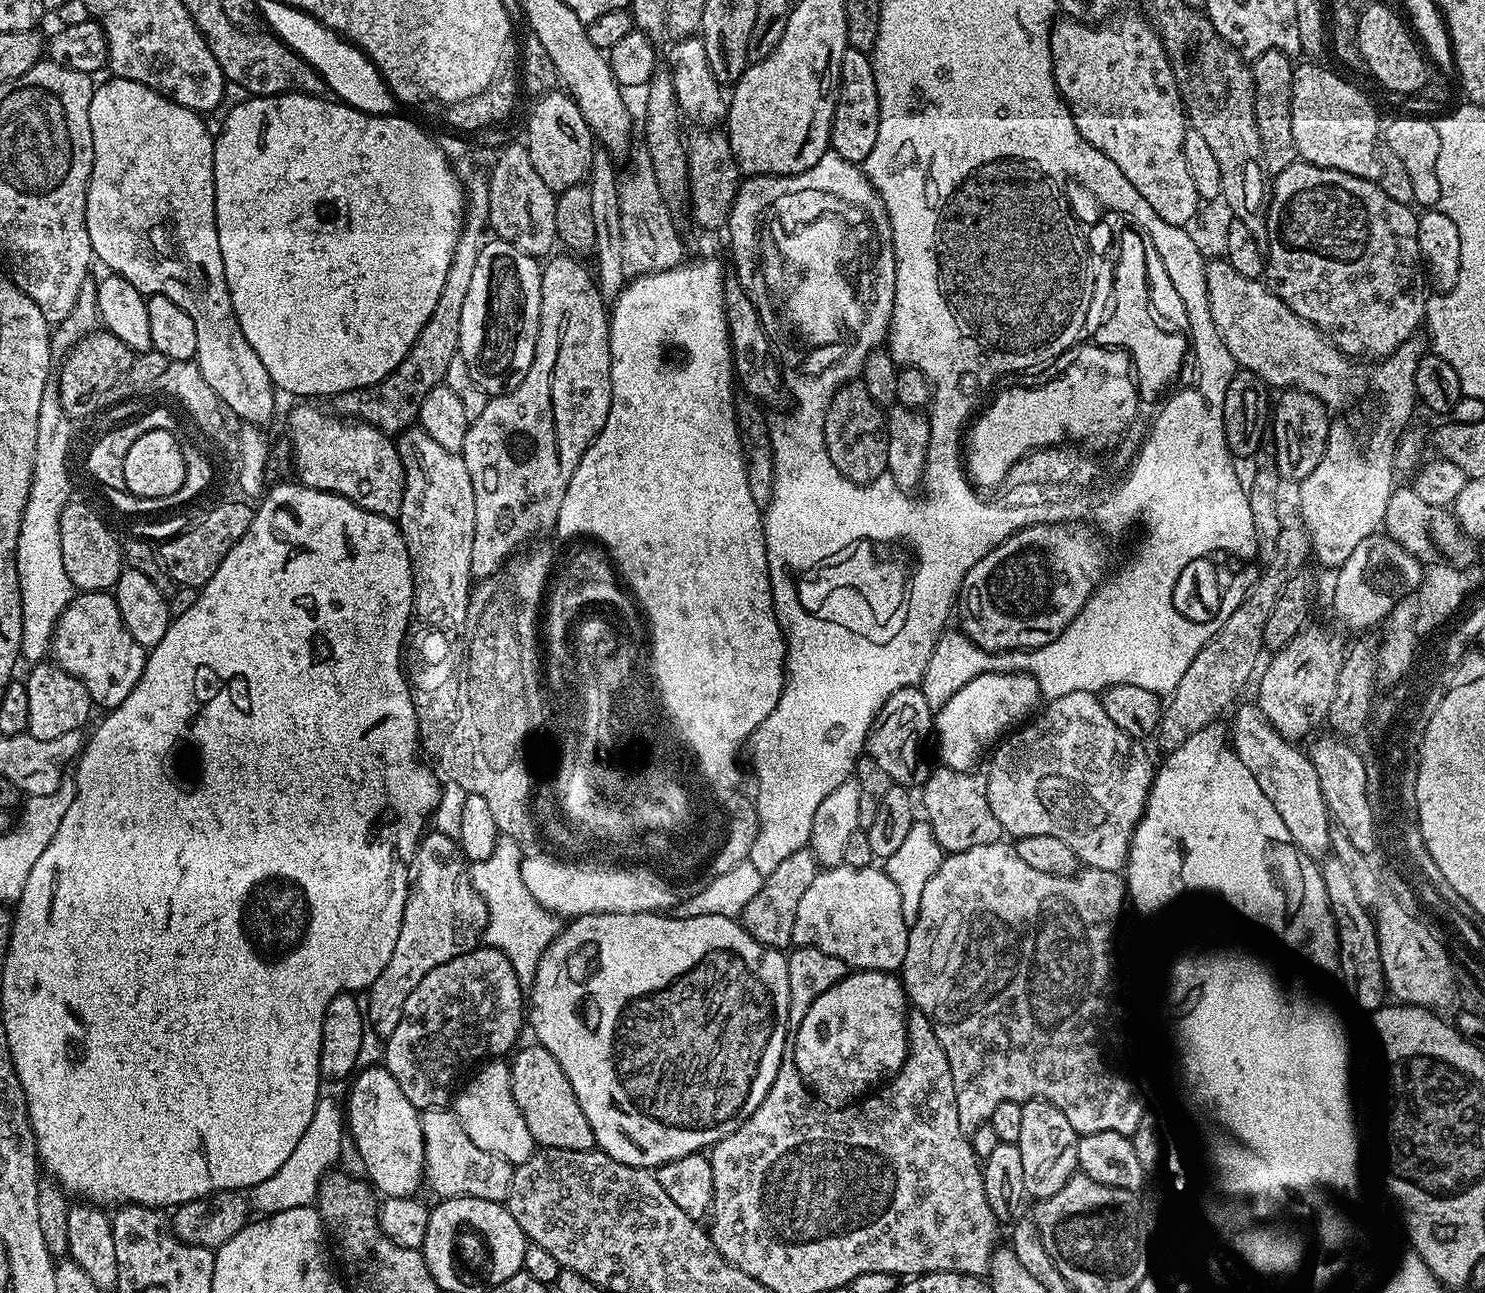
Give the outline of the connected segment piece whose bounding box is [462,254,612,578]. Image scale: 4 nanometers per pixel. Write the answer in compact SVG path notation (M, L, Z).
M553 255L540 274L540 329L534 362L530 362L526 378L511 392L491 397L486 410L471 420L466 430L462 455L466 470L470 470L470 482L474 482L474 550L470 550L470 570L476 578L499 572L513 554L527 545L527 540L555 525L562 498L566 498L566 486L570 486L582 454L610 414L610 312L595 275L589 269L587 272L575 255L563 255Z

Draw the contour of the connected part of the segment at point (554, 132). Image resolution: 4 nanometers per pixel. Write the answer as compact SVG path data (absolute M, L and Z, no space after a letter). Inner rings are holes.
M555 90L546 92L537 99L532 113L528 116L528 140L526 147L534 170L538 170L542 182L559 194L575 184L584 184L592 165L594 137L588 129L582 110L578 110L567 91Z

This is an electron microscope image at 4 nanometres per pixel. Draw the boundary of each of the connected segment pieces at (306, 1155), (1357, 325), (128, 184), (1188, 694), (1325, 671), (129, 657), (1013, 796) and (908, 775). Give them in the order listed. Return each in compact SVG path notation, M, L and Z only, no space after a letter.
M328 1094L321 1095L314 1106L314 1118L310 1118L310 1126L306 1126L306 1134L302 1134L304 1144L294 1146L290 1158L286 1158L286 1162L282 1162L282 1166L278 1166L275 1174L270 1174L270 1178L266 1178L266 1182L262 1182L257 1188L251 1189L250 1200L254 1205L255 1211L260 1214L271 1214L281 1212L282 1210L290 1210L291 1208L307 1208L315 1201L316 1192L320 1189L320 1182L337 1167L339 1151L341 1149L341 1141L346 1133L346 1112L336 1100L331 1100Z
M1297 162L1286 166L1286 170L1279 172L1270 184L1270 199L1266 204L1266 219L1268 221L1268 247L1266 249L1266 263L1264 265L1263 279L1269 290L1279 298L1298 318L1310 322L1316 329L1335 344L1339 352L1349 358L1357 358L1363 352L1373 352L1376 358L1389 356L1402 342L1413 339L1417 335L1416 327L1425 323L1424 284L1422 279L1422 261L1418 250L1418 216L1409 205L1394 202L1390 194L1380 188L1379 183L1362 178L1354 178L1350 174L1342 174L1338 170L1319 168L1313 164Z
M121 76L108 78L105 84L97 83L90 98L90 134L94 142L94 166L90 174L90 182L86 190L86 234L90 234L92 255L97 261L105 264L109 273L126 278L130 286L134 286L145 297L157 294L170 298L170 302L178 302L190 319L194 322L194 330L198 333L198 346L194 357L198 370L202 370L202 378L210 385L210 390L238 414L245 425L261 426L272 416L276 408L277 389L272 383L270 374L266 374L266 366L262 366L262 358L246 342L246 334L242 334L242 326L238 326L238 318L234 314L234 306L230 302L230 290L226 286L226 274L222 266L222 250L218 250L218 226L216 225L216 191L214 190L214 150L216 142L213 133L208 133L204 125L205 117L201 113L190 110L186 106L178 106L174 101L167 100L162 94L150 90L142 82L127 80Z
M1266 430L1259 443L1258 450L1250 457L1254 468L1251 482L1246 491L1250 510L1254 515L1254 532L1256 542L1256 560L1259 578L1250 587L1247 598L1239 608L1224 620L1212 636L1210 643L1195 655L1178 686L1169 695L1161 712L1156 729L1159 744L1165 753L1173 752L1191 734L1196 734L1206 725L1215 723L1217 716L1234 698L1249 680L1255 675L1254 670L1260 652L1264 647L1264 628L1266 621L1277 605L1277 599L1291 585L1292 580L1284 576L1288 568L1300 568L1312 556L1312 540L1308 531L1299 523L1288 524L1282 529L1282 520L1278 508L1280 492L1281 465L1277 462L1277 444L1275 433Z
M1312 627L1301 630L1286 647L1275 649L1273 656L1276 657L1265 666L1264 673L1259 673L1260 685L1254 697L1270 726L1291 742L1300 742L1303 736L1311 737L1311 732L1327 721L1346 651L1338 633Z
M111 591L106 592L80 592L73 595L71 602L62 610L55 630L52 631L50 641L51 659L72 676L78 677L82 686L90 694L93 705L104 707L104 710L117 708L134 690L134 686L142 678L142 670L146 659L146 650L134 638L130 638L130 630L122 622L122 614L118 610L118 602Z
M1097 693L1062 694L1062 698L1047 701L1038 714L995 745L986 771L986 798L990 798L990 810L994 810L994 818L998 818L1001 829L1007 835L1009 832L1012 838L1050 834L1062 838L1062 842L1076 852L1081 865L1119 873L1128 863L1132 832L1144 816L1152 789L1154 763L1139 743L1137 737L1124 733L1114 724Z
M919 687L903 688L890 698L882 706L882 710L876 715L875 722L868 732L866 752L890 774L893 784L905 786L923 785L930 771L930 763L924 757L924 743L929 743L934 732L934 709L926 702L926 698L920 692Z

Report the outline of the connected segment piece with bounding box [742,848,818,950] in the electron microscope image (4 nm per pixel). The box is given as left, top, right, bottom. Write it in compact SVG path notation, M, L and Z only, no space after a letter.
M799 848L790 858L786 858L774 870L765 876L762 890L746 902L742 913L742 923L758 943L765 948L787 949L792 944L794 934L794 914L798 914L798 902L802 902L802 894L806 894L806 886L814 882L818 871L816 856L808 848Z

